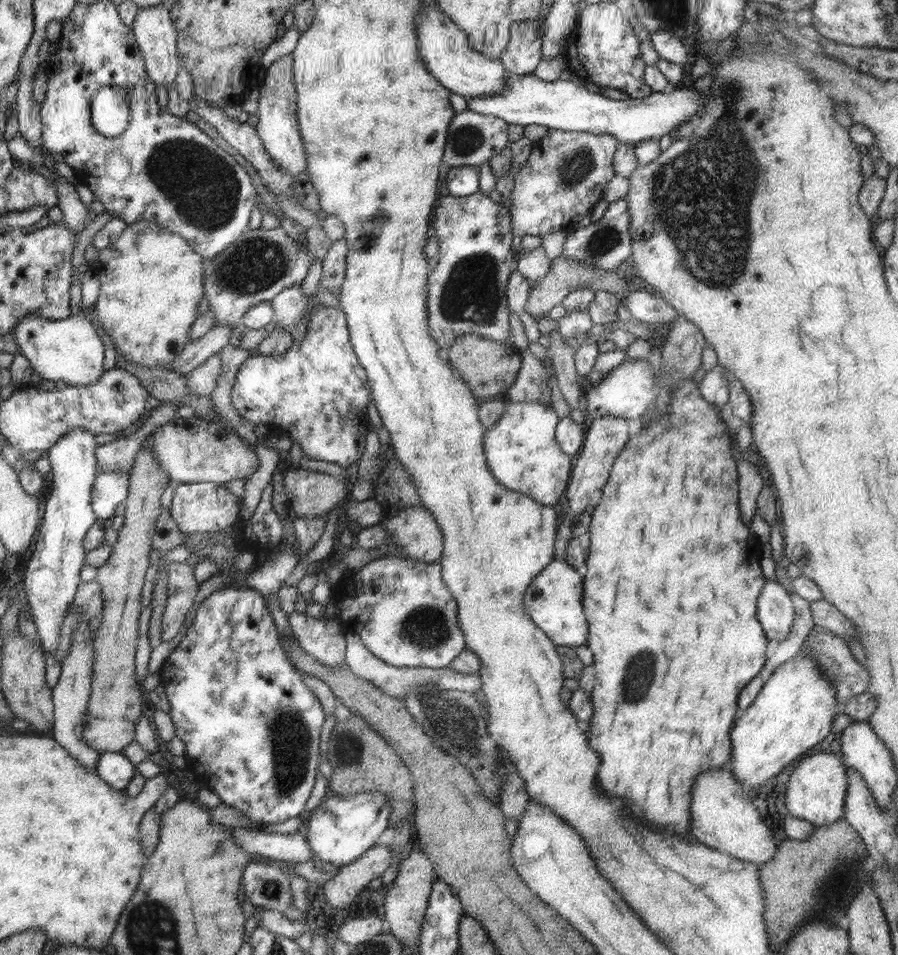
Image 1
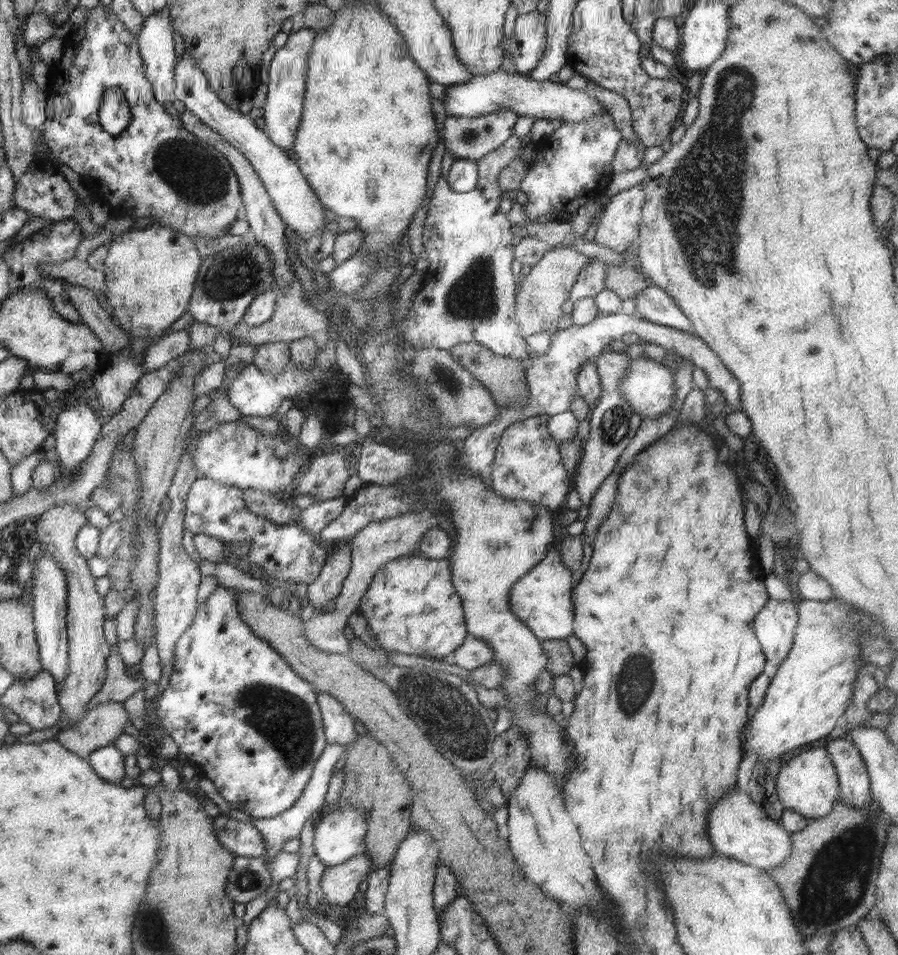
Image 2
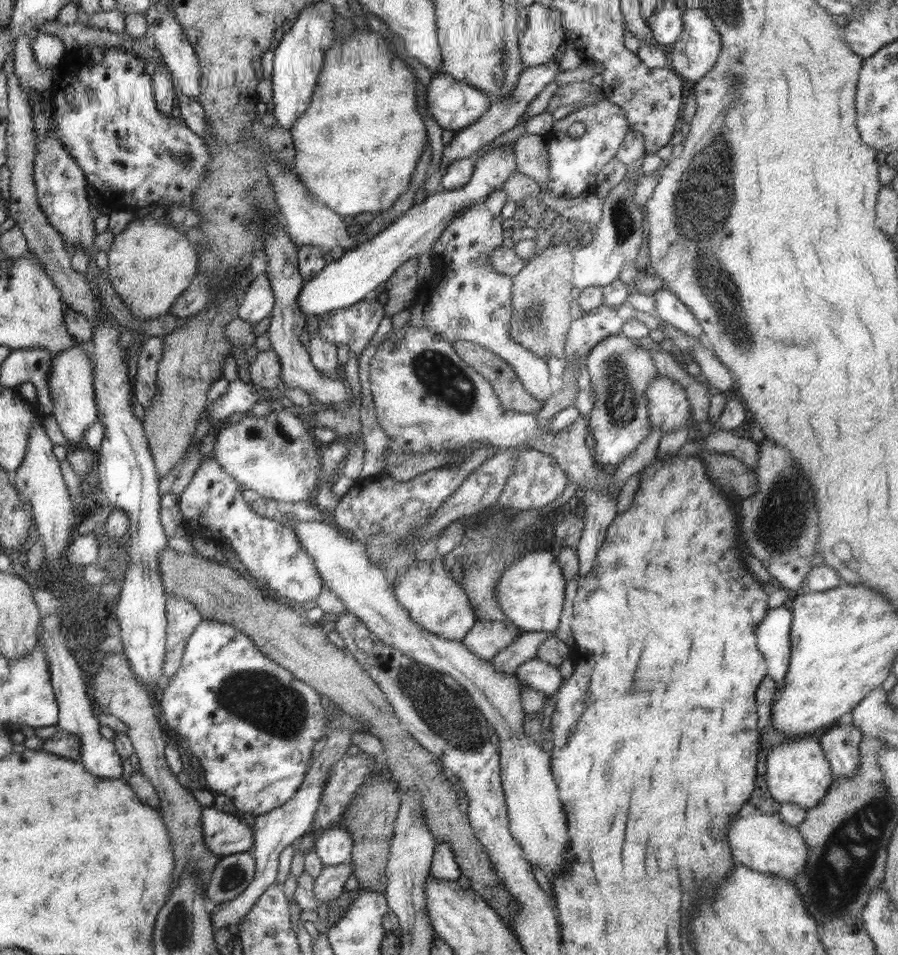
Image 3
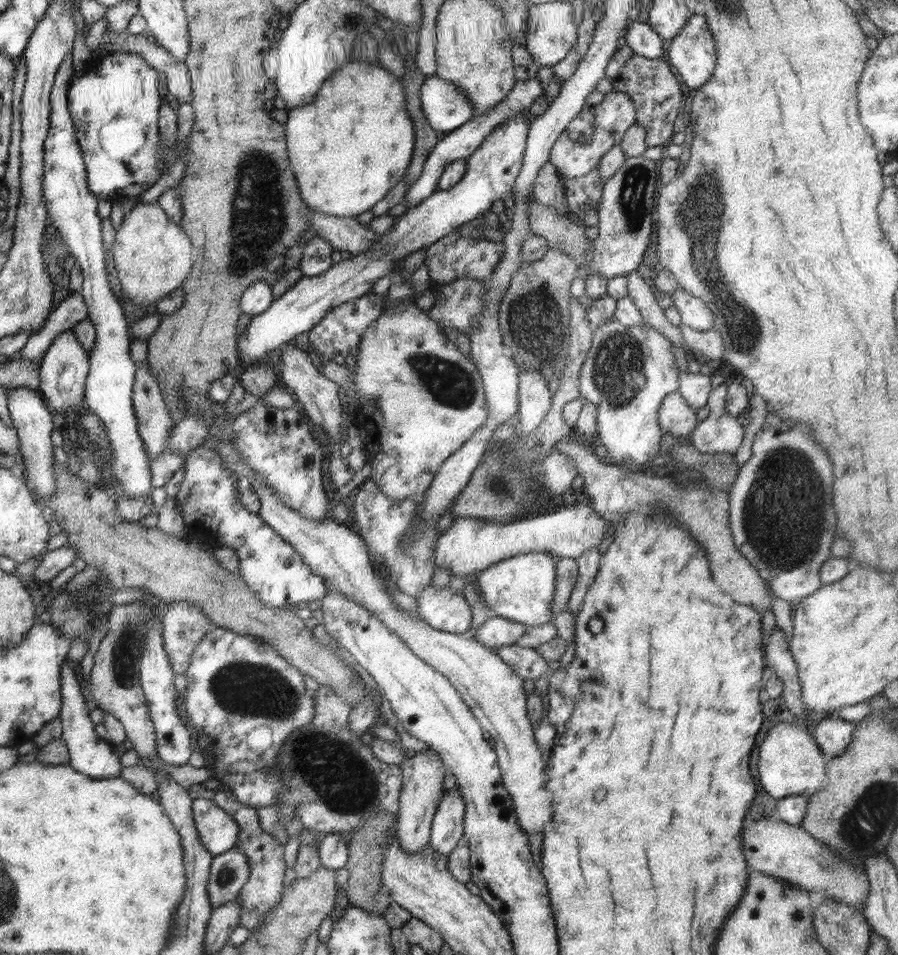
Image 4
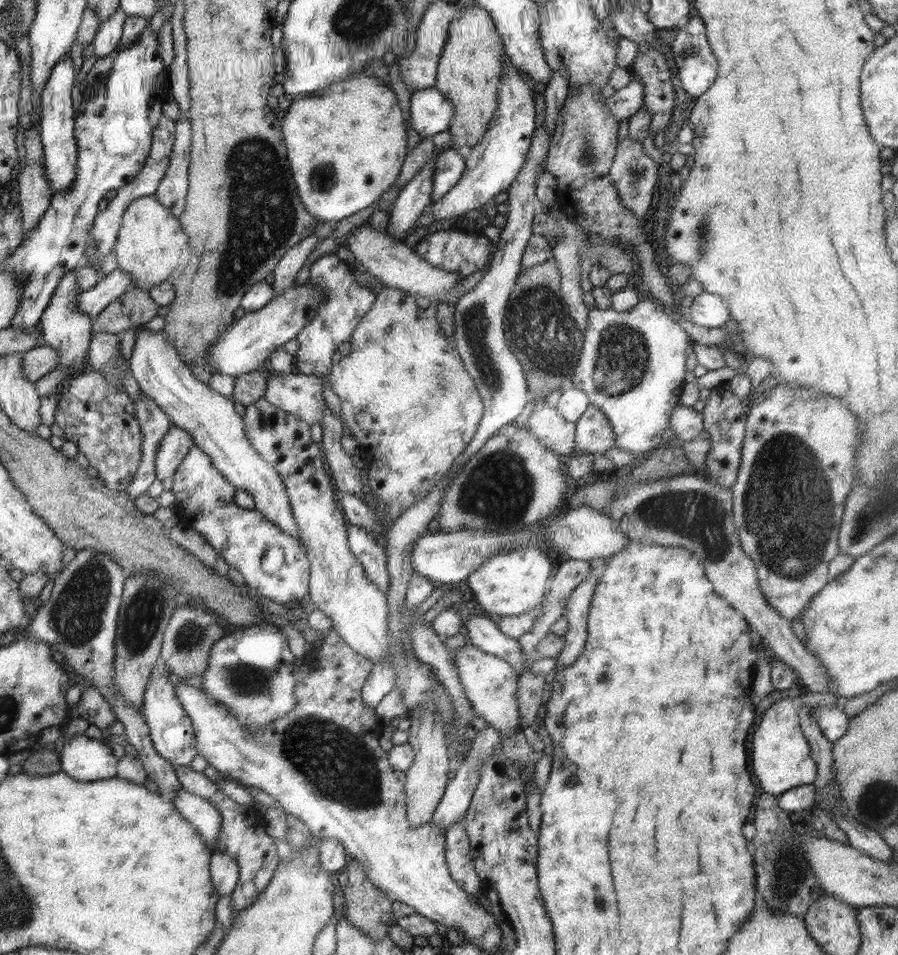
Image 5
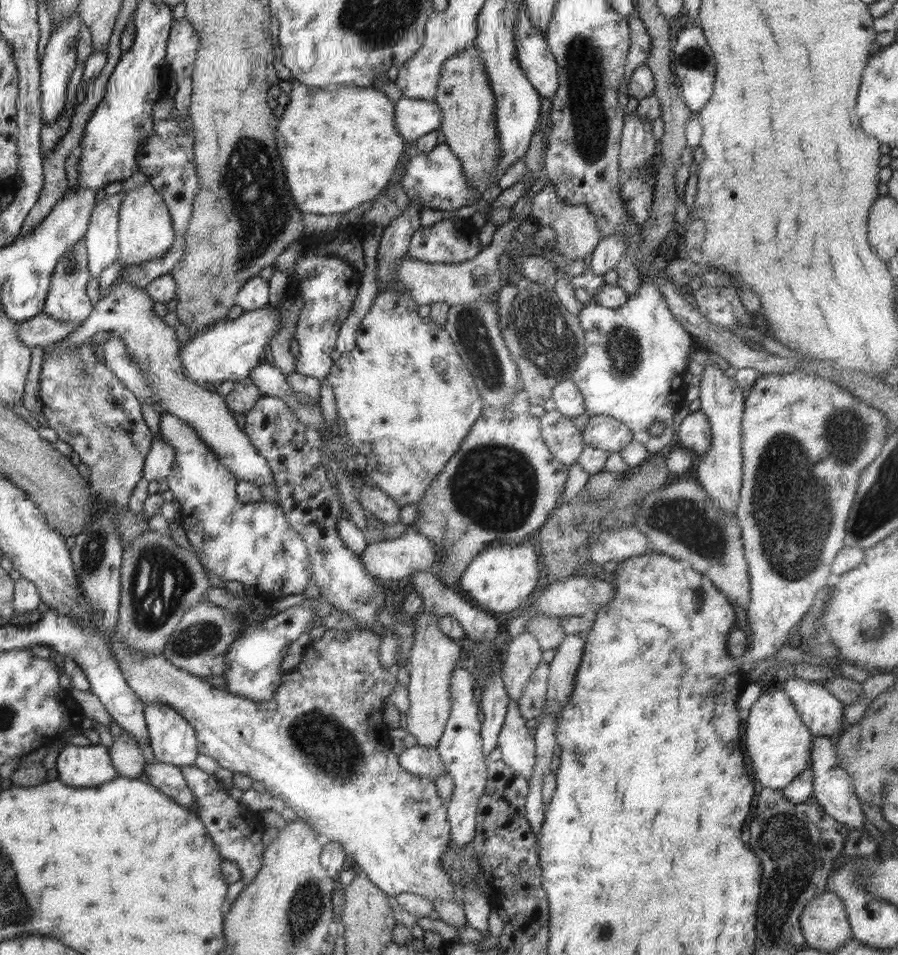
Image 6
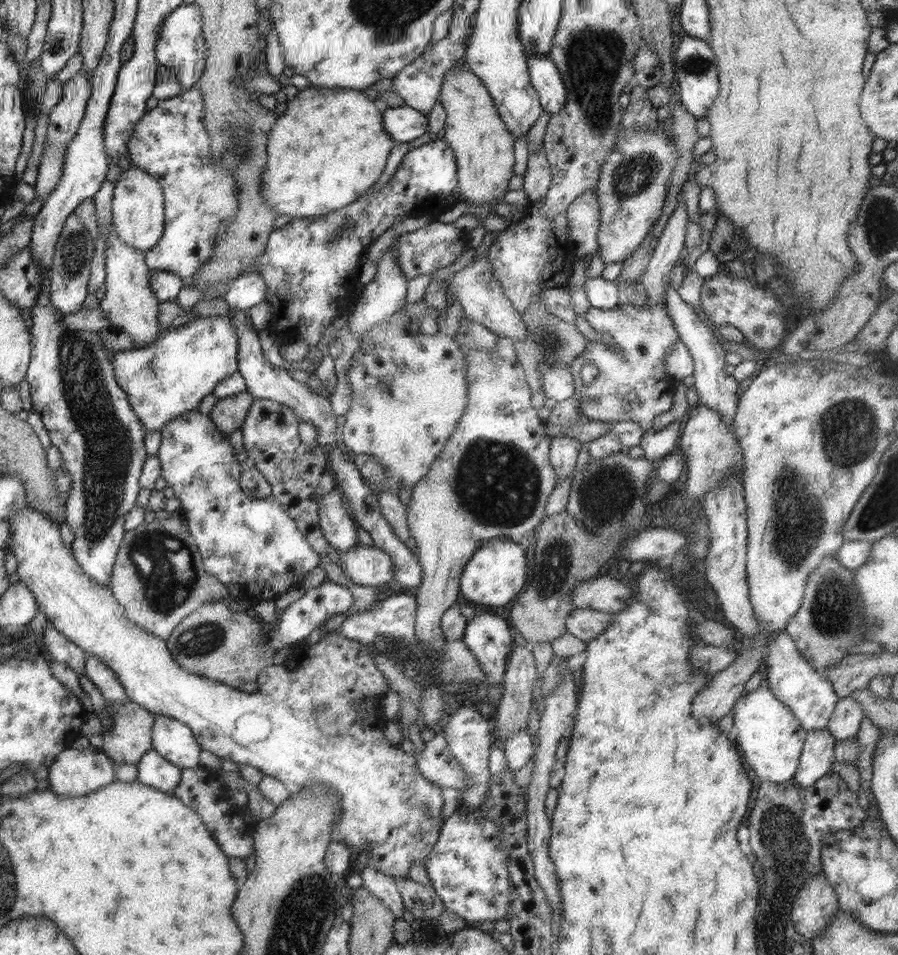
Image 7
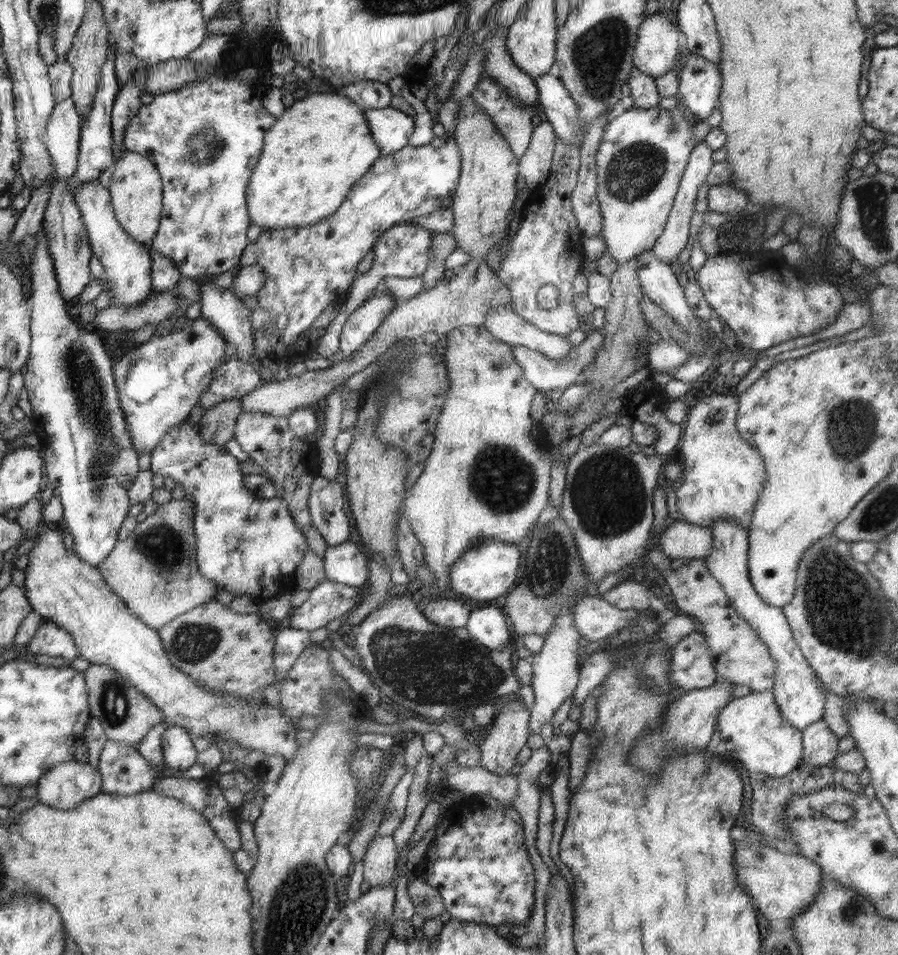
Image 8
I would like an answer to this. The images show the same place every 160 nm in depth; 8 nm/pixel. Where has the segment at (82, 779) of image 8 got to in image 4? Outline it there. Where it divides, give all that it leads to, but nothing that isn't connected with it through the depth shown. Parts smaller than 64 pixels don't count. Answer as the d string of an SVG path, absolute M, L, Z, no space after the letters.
M63 663L63 706L60 711L60 720L63 726L61 737L67 741L67 752L70 758L69 765L76 769L76 772L83 773L84 776L95 777L96 779L116 778L118 774L122 774L122 766L118 760L118 752L106 744L104 740L100 740L94 732L94 724L88 718L88 710L84 704L84 694L76 676L76 670L72 666Z

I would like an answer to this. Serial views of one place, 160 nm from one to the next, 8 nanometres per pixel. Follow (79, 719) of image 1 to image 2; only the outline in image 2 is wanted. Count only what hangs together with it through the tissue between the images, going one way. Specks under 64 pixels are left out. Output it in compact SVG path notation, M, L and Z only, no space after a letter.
M60 505L38 515L35 519L36 526L33 531L33 541L40 544L41 550L45 550L49 556L55 556L59 564L63 565L63 571L67 577L67 640L70 642L68 656L70 657L70 672L63 684L57 687L59 703L63 707L66 726L74 724L78 720L86 706L100 692L106 678L106 658L109 658L110 644L104 638L104 599L99 594L95 585L95 577L90 573L86 559L76 548L76 534L79 534L86 516L77 506Z

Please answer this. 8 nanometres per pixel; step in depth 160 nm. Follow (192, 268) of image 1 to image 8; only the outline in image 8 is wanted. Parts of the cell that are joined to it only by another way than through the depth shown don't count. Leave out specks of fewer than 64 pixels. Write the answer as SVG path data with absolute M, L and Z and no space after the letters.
M124 149L111 170L113 174L109 189L115 216L132 237L142 244L149 244L159 230L162 214L163 184L156 166L147 156Z

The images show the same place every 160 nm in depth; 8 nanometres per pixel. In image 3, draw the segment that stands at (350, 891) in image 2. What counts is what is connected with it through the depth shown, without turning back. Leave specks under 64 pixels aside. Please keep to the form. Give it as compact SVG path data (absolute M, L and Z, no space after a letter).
M350 862L324 867L314 880L314 895L319 905L333 903L345 890L345 883L354 874Z

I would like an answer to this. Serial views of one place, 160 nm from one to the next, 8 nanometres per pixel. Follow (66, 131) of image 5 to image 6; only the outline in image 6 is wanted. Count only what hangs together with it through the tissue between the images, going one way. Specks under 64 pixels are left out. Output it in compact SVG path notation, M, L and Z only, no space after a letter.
M76 14L62 21L55 29L52 29L46 52L44 52L42 60L40 60L41 109L48 126L52 125L51 122L54 122L58 116L61 116L61 110L64 108L66 84L68 84L70 74L74 72L74 68L79 62L79 60L76 60L76 44L79 44L79 39L82 37L80 32L82 25L82 17L80 14Z

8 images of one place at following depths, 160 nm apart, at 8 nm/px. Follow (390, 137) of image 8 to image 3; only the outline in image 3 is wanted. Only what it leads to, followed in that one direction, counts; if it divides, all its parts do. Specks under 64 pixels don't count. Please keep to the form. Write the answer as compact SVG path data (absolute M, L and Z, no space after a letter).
M444 73L434 74L427 85L427 110L444 129L462 130L480 118L492 99L469 84Z

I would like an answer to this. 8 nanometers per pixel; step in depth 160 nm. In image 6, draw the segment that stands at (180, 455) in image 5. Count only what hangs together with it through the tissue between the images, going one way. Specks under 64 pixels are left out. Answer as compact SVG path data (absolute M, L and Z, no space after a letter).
M162 438L154 440L143 470L144 477L149 481L167 479L171 475L175 460L176 450L171 444Z

